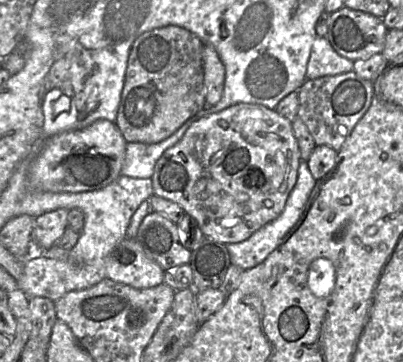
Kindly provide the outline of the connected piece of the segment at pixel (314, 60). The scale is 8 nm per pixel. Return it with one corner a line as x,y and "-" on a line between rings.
316,36
306,69
306,79
334,76
353,70
354,62
335,52
326,37

